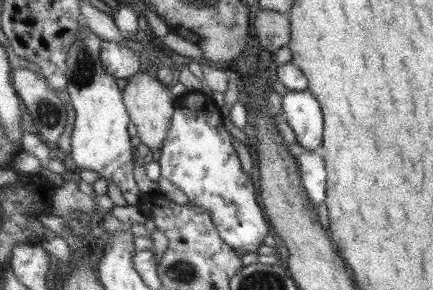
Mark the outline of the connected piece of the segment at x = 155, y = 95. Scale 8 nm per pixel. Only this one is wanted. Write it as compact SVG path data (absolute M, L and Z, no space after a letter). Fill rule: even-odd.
M145 70L129 77L124 90L125 105L128 106L129 115L137 128L141 144L146 145L152 152L157 151L162 148L161 142L172 125L173 108L175 108L173 96L169 94L169 90L165 92L165 86L159 80L155 80L153 76L149 76L149 72Z

